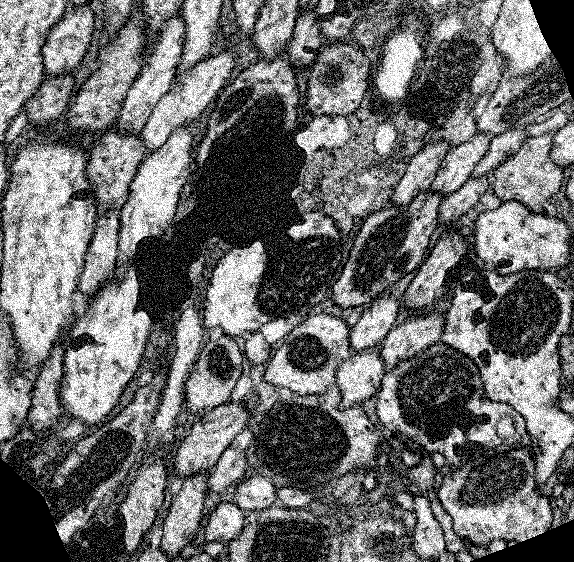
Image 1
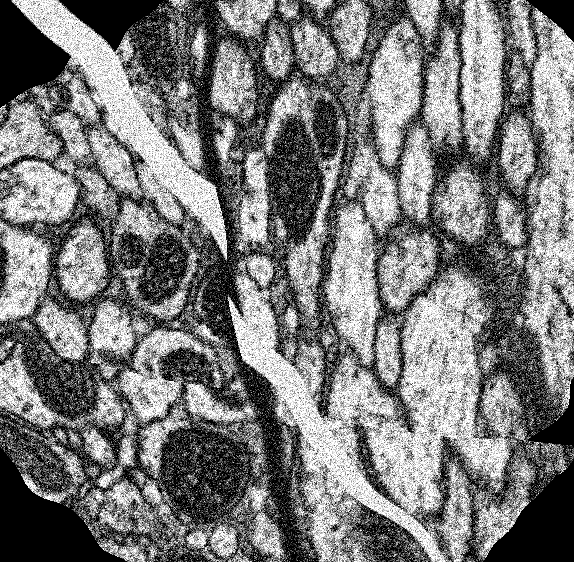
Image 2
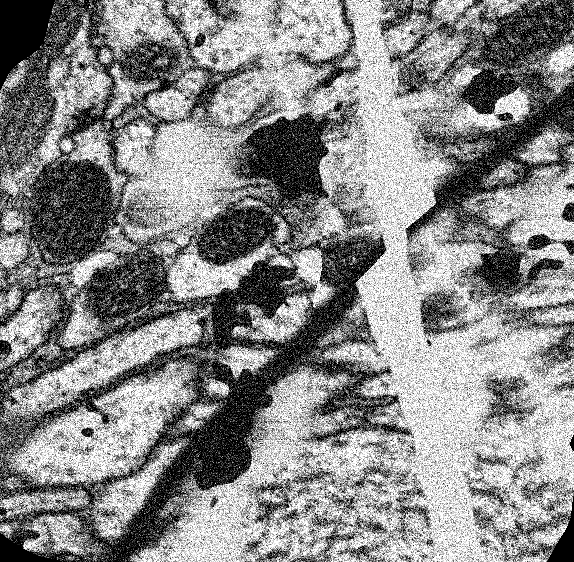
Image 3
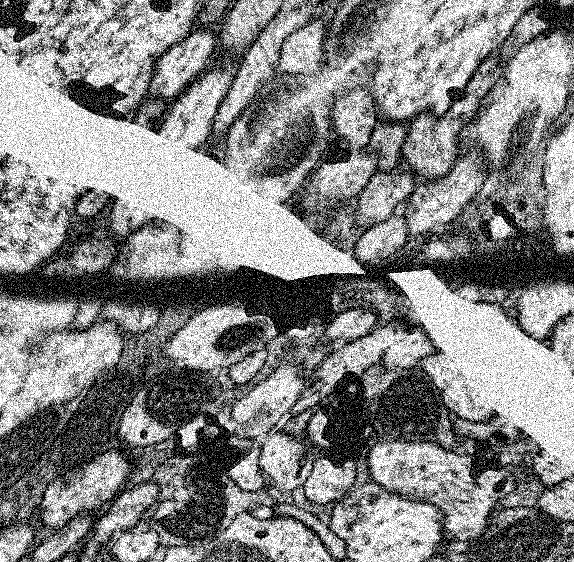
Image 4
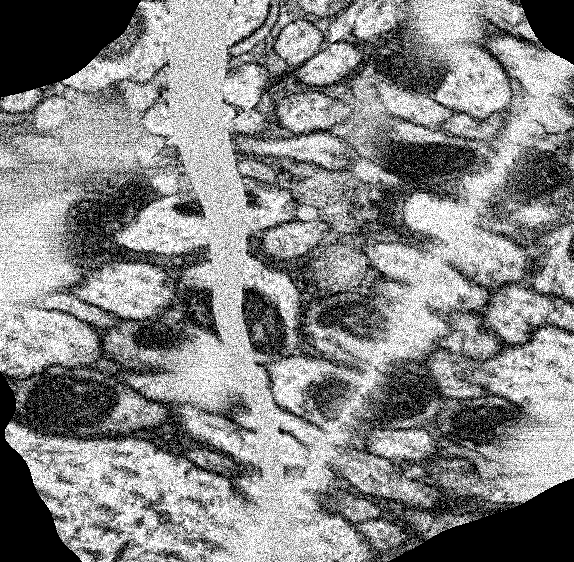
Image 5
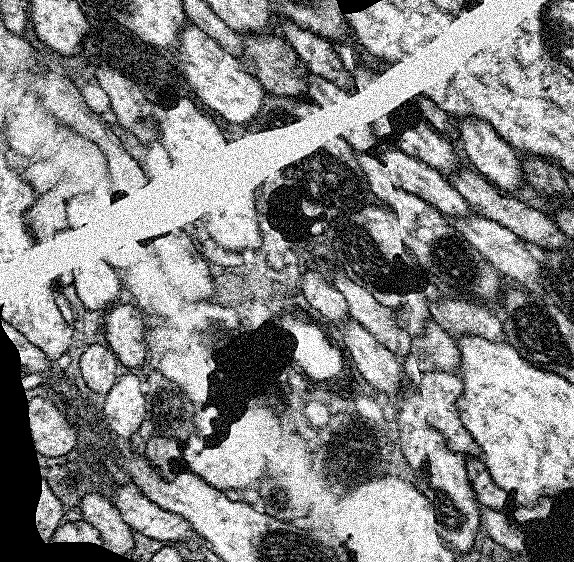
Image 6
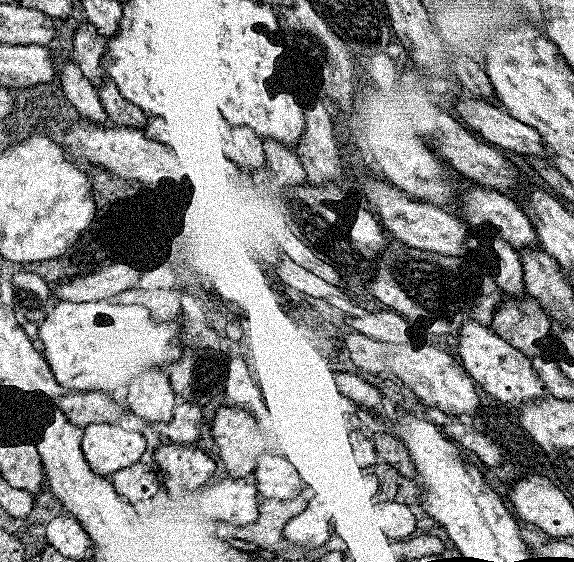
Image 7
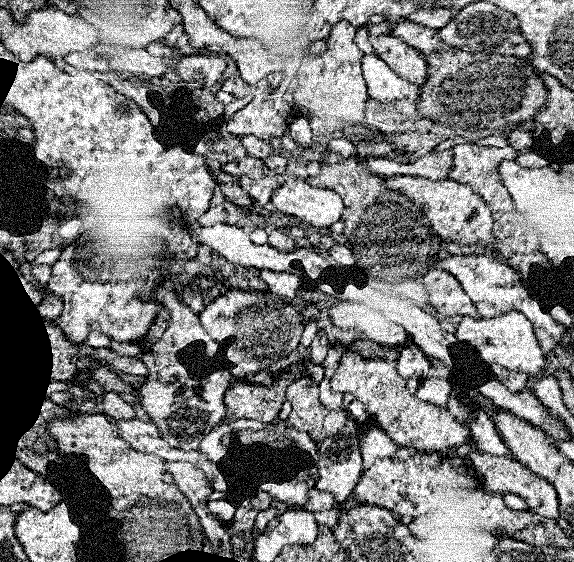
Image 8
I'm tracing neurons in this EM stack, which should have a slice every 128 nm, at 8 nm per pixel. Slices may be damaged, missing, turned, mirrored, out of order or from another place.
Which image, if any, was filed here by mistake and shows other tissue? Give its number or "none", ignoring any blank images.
8

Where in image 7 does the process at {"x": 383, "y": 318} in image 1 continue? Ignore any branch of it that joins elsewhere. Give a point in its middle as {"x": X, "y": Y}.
{"x": 228, "y": 500}

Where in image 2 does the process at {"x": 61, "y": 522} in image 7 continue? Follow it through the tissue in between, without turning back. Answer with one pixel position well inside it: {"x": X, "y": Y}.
{"x": 53, "y": 382}

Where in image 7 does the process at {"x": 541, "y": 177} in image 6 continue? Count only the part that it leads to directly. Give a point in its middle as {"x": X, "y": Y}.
{"x": 475, "y": 80}

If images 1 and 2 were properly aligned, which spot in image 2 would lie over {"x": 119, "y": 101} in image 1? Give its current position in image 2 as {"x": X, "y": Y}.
{"x": 443, "y": 163}

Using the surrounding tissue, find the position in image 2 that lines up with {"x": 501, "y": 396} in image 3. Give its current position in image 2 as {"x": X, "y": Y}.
{"x": 516, "y": 140}

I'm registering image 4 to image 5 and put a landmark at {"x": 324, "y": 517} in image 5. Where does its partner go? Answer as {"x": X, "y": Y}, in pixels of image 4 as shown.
{"x": 163, "y": 25}

